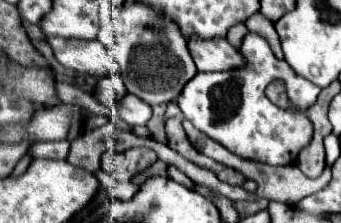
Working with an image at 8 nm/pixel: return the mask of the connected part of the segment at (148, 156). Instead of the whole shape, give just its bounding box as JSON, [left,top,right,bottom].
[102,147,156,181]

